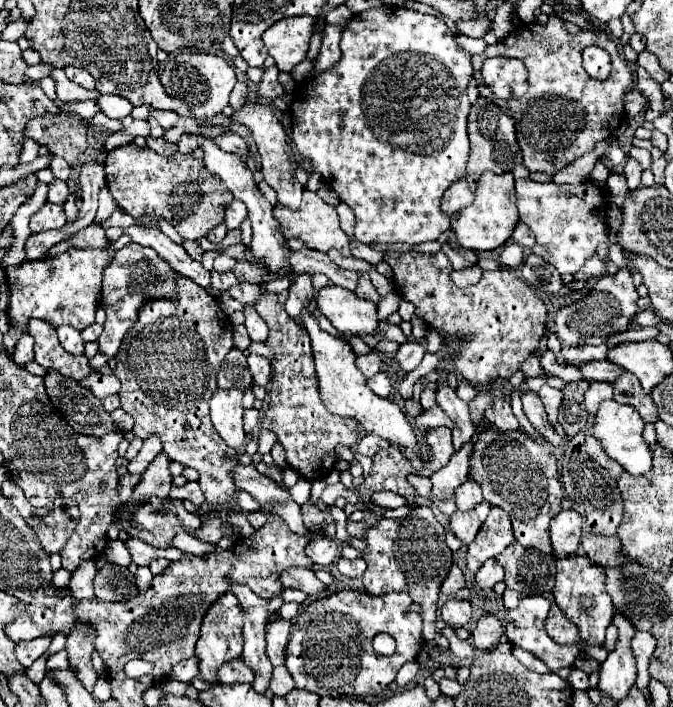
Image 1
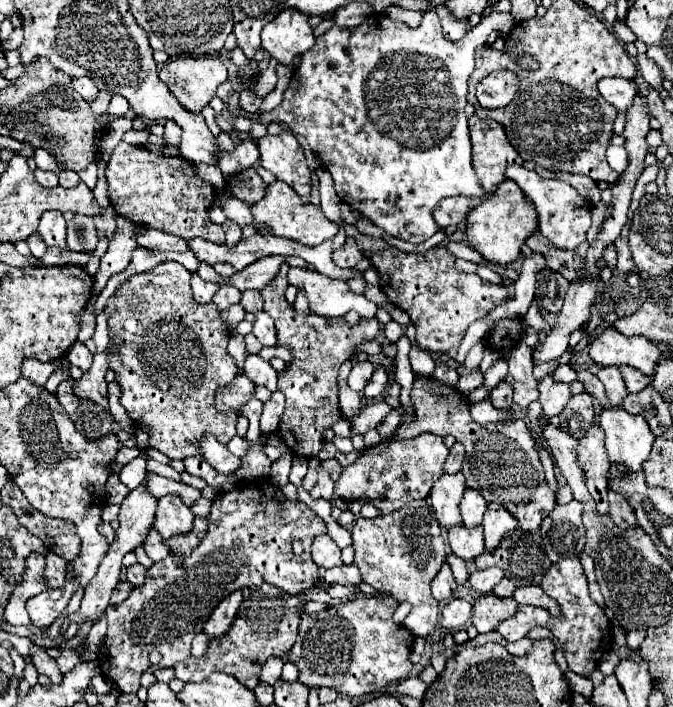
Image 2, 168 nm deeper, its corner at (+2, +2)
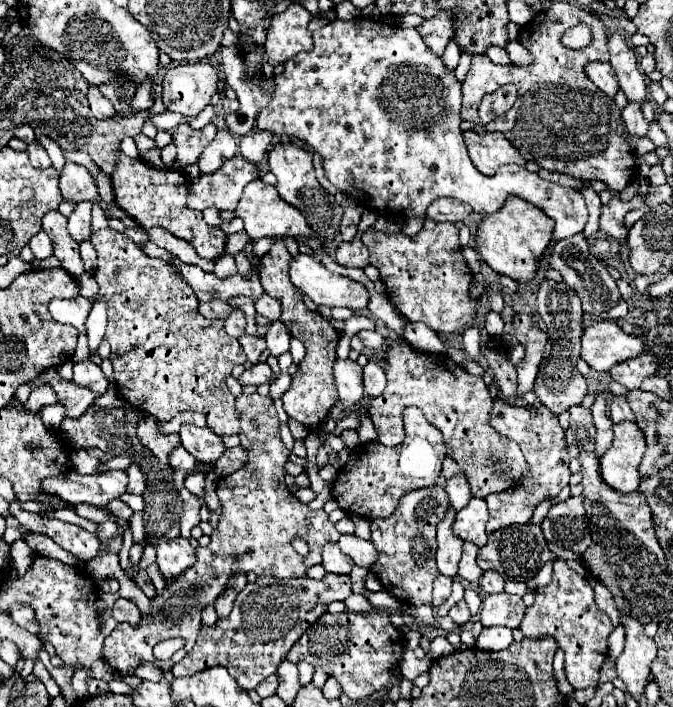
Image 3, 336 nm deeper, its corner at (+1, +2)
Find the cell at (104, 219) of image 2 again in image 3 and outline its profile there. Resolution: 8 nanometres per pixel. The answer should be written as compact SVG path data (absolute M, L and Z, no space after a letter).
M104 228L90 238L98 252L98 268L94 278L100 286L92 302L108 304L108 330L106 340L112 348L110 362L122 398L140 412L148 412L158 420L170 420L180 412L192 410L202 412L208 418L208 428L220 436L238 434L240 418L234 412L234 396L226 388L226 376L232 374L234 366L246 362L246 354L238 340L232 340L224 332L222 320L208 320L198 312L198 300L192 288L168 268L164 260L146 256L132 238L122 232Z

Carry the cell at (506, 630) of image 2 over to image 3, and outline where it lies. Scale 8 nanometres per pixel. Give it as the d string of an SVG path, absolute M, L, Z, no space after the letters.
M564 560L554 562L552 582L544 588L536 588L536 602L527 608L526 616L520 626L526 638L554 638L558 648L566 654L566 678L574 690L596 686L598 672L606 658L606 642L612 628L610 618L596 606L592 586L574 570L568 568Z

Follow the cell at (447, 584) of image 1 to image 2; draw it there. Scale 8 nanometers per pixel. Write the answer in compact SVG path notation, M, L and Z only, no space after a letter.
M443 562L441 572L439 572L439 574L435 576L435 580L433 580L433 596L435 596L435 600L439 600L439 602L449 600L449 598L453 596L453 590L455 590L455 588L457 588L457 582L455 582L455 578L453 578L453 572L451 572L449 564Z

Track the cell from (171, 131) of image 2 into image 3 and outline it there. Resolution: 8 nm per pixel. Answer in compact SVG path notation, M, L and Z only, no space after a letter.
M184 122L176 130L172 130L172 136L174 136L174 144L178 148L178 156L176 156L178 162L182 166L190 166L190 164L198 162L204 148L214 140L216 126L208 124L202 130L194 130Z

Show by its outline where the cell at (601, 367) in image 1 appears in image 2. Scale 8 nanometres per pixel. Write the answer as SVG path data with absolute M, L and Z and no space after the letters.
M617 366L617 368L619 368L621 378L623 378L625 386L627 386L627 392L639 392L639 388L651 384L649 376L643 376L639 370L635 370L631 366Z

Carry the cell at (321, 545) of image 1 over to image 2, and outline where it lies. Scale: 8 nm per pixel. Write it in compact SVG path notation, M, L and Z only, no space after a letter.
M319 534L315 536L313 544L311 544L311 558L317 566L323 568L333 568L333 566L341 566L341 550L335 544L335 540L331 540L329 534Z

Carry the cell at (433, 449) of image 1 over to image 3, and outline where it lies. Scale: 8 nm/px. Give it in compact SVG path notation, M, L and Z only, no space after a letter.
M416 406L404 410L404 420L406 420L406 438L402 444L392 448L380 442L358 444L350 452L344 468L338 472L338 478L332 484L332 498L348 514L352 512L368 520L390 516L400 496L404 496L404 492L436 484L442 472L442 460L446 456L442 436Z

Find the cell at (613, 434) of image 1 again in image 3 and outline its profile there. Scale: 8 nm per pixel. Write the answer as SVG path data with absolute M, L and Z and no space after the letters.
M632 422L614 426L614 442L600 458L602 480L618 492L634 492L640 486L638 464L644 456L644 434Z

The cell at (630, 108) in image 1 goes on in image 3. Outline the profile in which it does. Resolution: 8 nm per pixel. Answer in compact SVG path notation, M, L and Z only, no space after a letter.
M588 62L584 66L584 74L608 96L614 96L618 92L618 78L610 62Z

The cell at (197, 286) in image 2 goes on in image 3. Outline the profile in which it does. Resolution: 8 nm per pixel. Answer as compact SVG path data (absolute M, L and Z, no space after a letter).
M210 300L210 302L200 302L200 314L206 318L214 320L226 320L230 316L232 308L222 300Z

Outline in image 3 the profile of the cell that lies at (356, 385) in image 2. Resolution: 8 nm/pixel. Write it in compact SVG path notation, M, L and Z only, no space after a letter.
M340 360L334 362L334 384L338 390L338 408L332 408L332 418L338 420L346 410L352 410L362 398L362 380L360 380L360 364L352 360Z

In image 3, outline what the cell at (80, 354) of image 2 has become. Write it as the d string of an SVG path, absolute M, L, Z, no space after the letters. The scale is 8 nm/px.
M82 360L78 364L74 364L74 378L72 378L78 386L90 388L94 394L104 394L108 390L108 380L102 374L100 366L96 366L92 360Z

